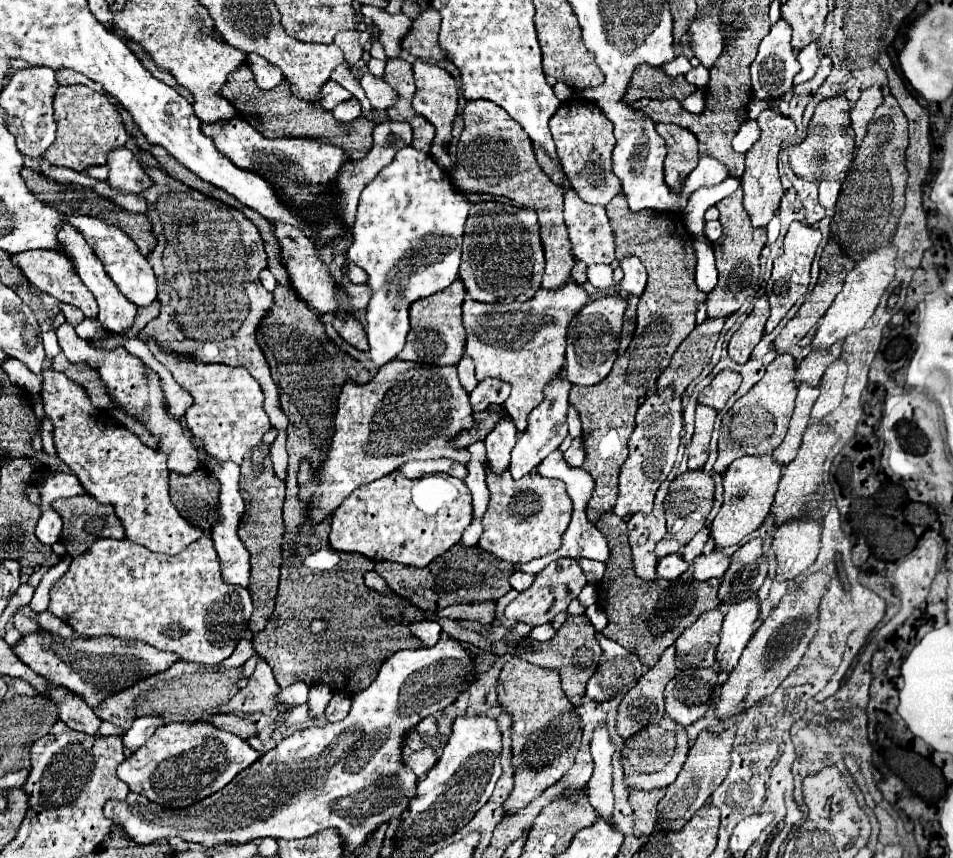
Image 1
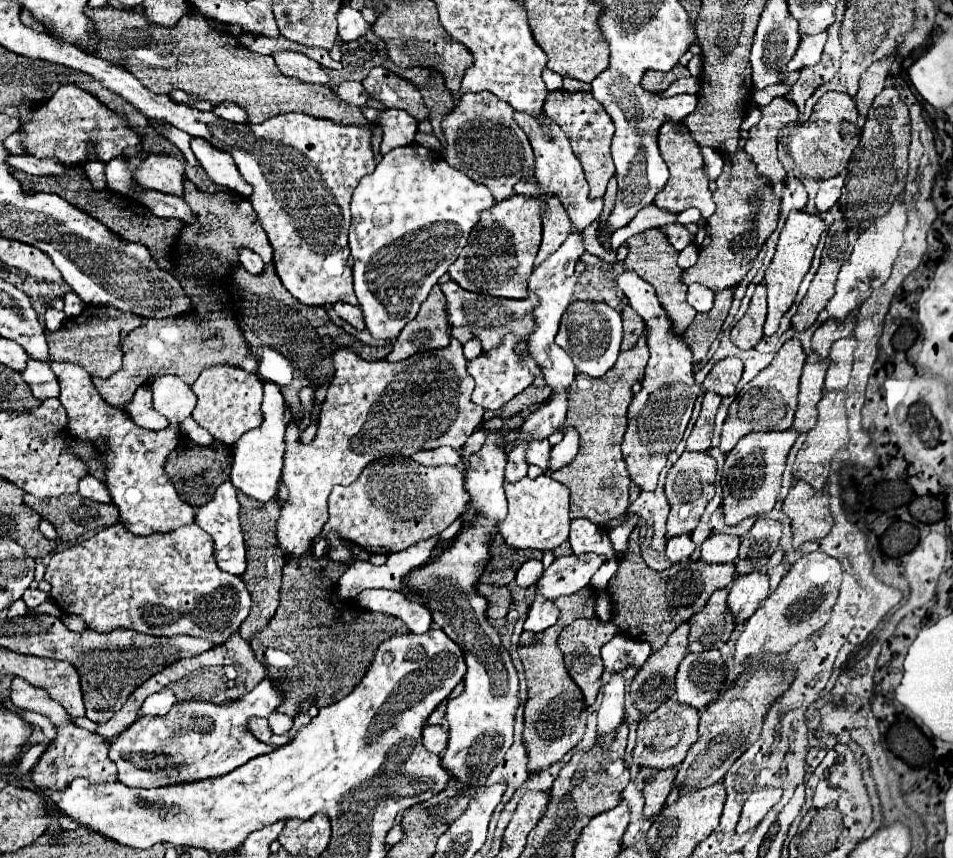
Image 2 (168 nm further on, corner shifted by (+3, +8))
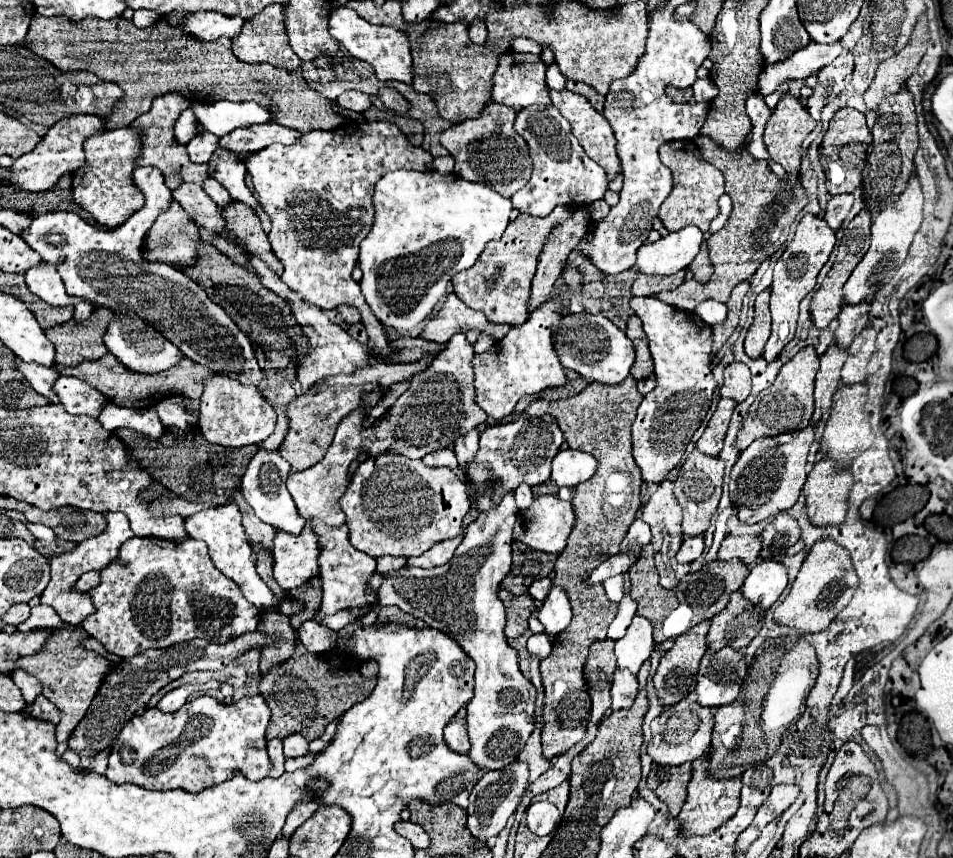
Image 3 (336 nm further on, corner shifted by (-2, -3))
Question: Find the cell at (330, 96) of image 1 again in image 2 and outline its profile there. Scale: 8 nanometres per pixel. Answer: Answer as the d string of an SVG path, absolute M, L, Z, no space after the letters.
M281 50L281 52L273 52L273 58L275 58L277 68L285 76L293 76L293 78L299 78L299 80L311 82L311 84L327 84L327 86L331 86L329 74L321 68L321 64L307 58L301 52Z

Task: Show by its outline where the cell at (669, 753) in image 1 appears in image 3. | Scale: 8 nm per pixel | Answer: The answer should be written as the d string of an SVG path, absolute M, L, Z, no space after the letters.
M684 699L676 705L672 705L672 707L666 707L662 711L662 715L652 721L652 741L648 743L646 753L658 765L676 767L676 765L692 763L708 751L712 725L714 725L712 709L706 709L698 703L692 703L692 701Z

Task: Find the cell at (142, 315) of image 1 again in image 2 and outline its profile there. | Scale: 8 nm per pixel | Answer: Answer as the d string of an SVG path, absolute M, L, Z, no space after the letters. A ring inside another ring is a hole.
M85 306L85 310L77 318L69 318L61 330L47 334L49 358L53 362L73 362L73 364L83 366L91 376L109 378L109 374L121 368L121 356L123 356L119 350L121 336L141 326L141 322L143 322L141 316L135 316L117 308ZM97 340L107 340L107 348Z

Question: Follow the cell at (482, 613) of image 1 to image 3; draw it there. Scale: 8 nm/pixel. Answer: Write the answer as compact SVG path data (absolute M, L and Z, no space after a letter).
M500 589L498 597L506 607L506 637L520 637L528 629L528 617L532 613L532 607L536 607L534 599L528 593L512 595L504 589Z

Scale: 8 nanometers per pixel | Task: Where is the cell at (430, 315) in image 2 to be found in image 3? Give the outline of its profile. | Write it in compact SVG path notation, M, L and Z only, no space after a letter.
M426 353L422 359L410 361L410 363L372 361L370 367L358 369L358 373L354 373L354 375L328 377L320 391L310 389L304 395L296 397L288 405L290 429L288 429L288 435L286 435L284 443L280 445L280 455L292 465L292 471L302 471L302 469L308 469L310 465L318 463L324 457L326 449L330 447L330 441L334 437L334 429L336 429L338 421L346 413L350 413L358 407L362 391L372 391L376 385L394 385L396 381L404 381L410 375L416 375L418 371L424 371L434 359L436 359L436 353Z

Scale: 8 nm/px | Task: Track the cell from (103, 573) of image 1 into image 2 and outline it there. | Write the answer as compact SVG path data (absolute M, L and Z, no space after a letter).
M123 524L109 526L93 538L53 554L45 570L45 580L53 584L51 598L65 614L83 616L87 626L99 632L125 628L151 636L187 634L223 644L249 616L251 606L245 582L239 576L231 576L217 568L213 558L213 540L197 524L153 536L137 536L125 530Z

